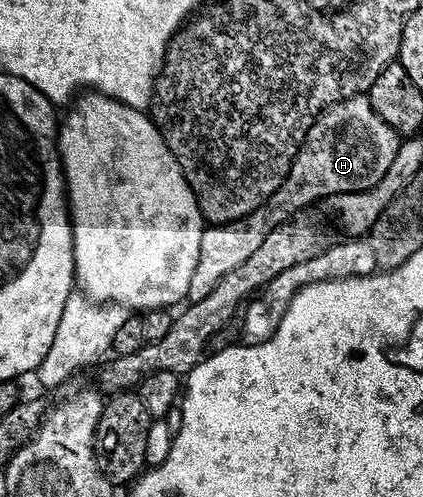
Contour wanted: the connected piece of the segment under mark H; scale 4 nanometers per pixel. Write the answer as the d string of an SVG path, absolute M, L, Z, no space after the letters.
M368 94L353 95L325 108L309 126L299 153L293 159L289 176L263 206L245 219L205 227L199 241L199 261L195 261L195 273L191 273L188 302L203 301L218 281L227 277L231 269L243 265L243 261L247 261L247 257L251 257L255 248L267 238L267 233L271 233L271 229L279 226L284 219L316 204L313 203L316 199L324 200L330 195L342 195L348 191L366 191L375 185L375 181L391 169L391 161L395 161L395 153L401 144L397 130L375 113Z

